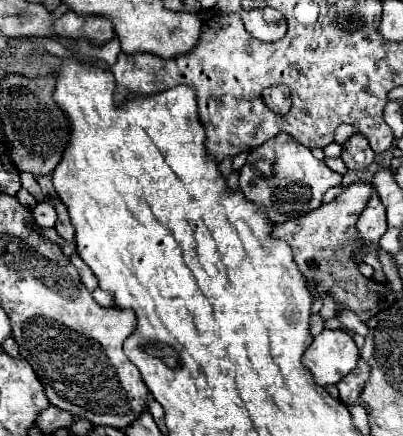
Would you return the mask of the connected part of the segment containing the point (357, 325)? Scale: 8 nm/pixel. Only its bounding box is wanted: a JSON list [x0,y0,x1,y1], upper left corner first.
[338,312,368,336]

